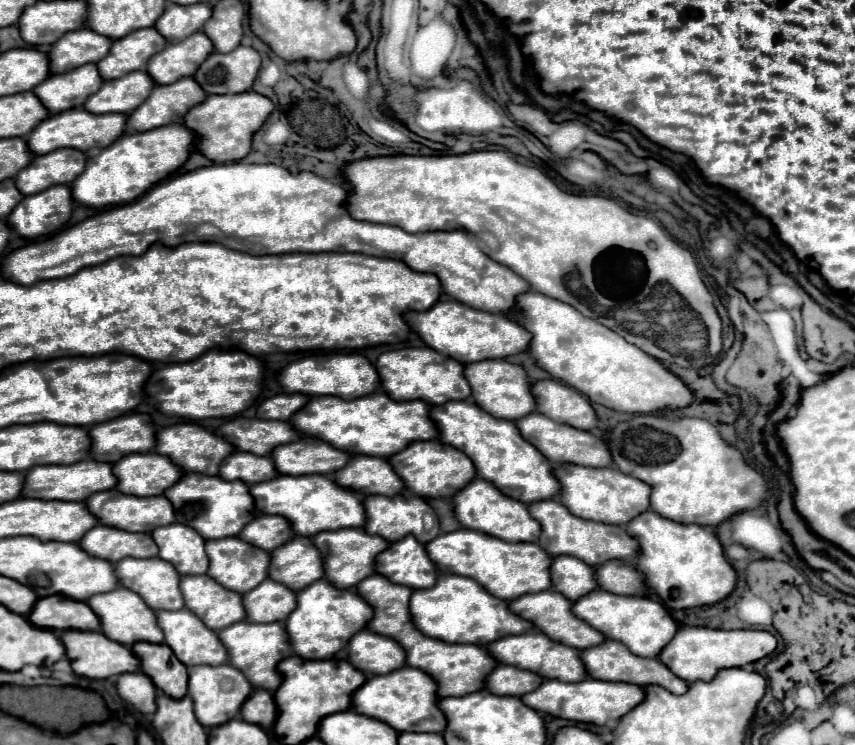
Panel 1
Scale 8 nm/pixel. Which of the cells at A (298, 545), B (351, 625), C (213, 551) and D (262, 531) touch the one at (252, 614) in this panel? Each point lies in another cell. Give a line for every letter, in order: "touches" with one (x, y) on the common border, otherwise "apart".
A: touches (282, 583)
B: touches (292, 609)
C: touches (255, 586)
D: apart

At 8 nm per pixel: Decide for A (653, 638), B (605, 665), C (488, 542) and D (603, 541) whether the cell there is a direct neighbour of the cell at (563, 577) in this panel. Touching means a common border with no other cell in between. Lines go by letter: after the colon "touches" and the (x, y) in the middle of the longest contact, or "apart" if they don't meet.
A: touches (585, 593)
B: apart
C: touches (549, 573)
D: touches (574, 557)

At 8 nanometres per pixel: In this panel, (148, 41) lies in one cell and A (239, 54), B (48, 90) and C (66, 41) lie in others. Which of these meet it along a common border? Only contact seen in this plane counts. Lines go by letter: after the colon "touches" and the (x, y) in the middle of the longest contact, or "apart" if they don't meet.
A: apart
B: touches (99, 73)
C: touches (107, 53)

